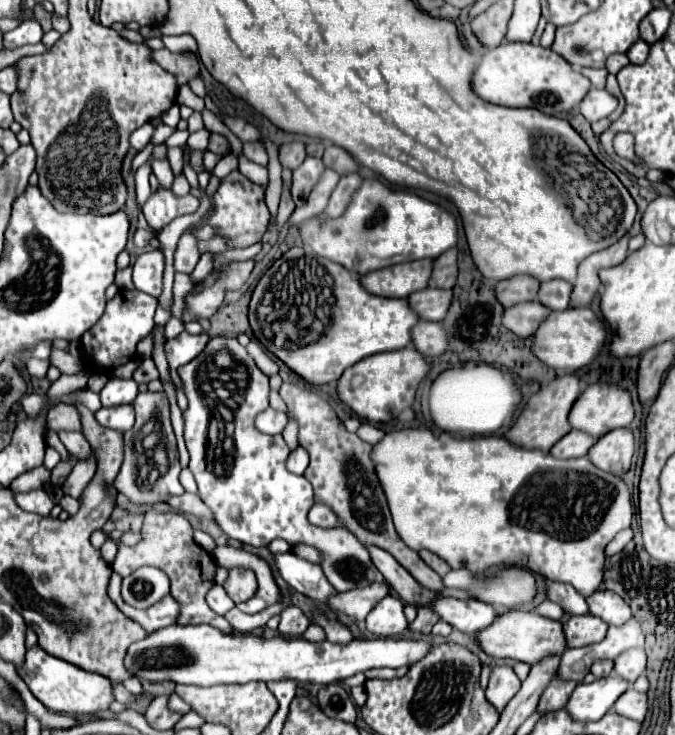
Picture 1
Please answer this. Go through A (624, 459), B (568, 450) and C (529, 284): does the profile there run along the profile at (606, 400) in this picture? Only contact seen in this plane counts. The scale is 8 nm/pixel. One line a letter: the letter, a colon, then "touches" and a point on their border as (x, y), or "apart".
A: touches (611, 430)
B: touches (586, 432)
C: apart

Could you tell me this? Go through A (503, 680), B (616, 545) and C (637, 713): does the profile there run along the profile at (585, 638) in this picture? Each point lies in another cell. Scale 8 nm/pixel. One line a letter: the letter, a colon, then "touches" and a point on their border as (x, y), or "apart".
A: apart
B: apart
C: apart

